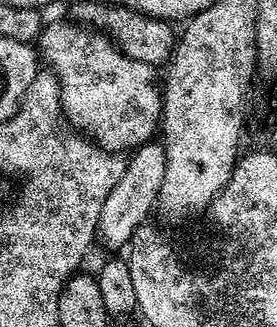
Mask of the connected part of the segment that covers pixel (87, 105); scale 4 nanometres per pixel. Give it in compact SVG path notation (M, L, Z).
M66 18L55 24L47 23L36 41L36 48L41 59L50 63L47 64L49 71L53 72L60 86L62 111L77 131L93 140L98 147L119 154L129 153L155 139L162 123L164 92L159 85L158 88L154 85L155 69L151 65L125 56L109 36Z

